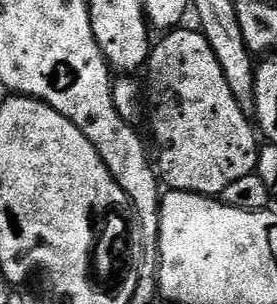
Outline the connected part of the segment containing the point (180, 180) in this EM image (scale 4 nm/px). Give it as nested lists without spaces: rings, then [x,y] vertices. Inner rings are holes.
[[[176,28],[164,33],[160,37],[163,39],[160,42],[158,39],[152,45],[151,57],[147,59],[145,67],[145,98],[146,101],[147,98],[151,101],[151,130],[155,133],[156,144],[159,145],[157,170],[162,181],[172,190],[222,196],[225,188],[233,184],[233,180],[241,180],[241,176],[255,173],[261,142],[252,119],[241,112],[233,92],[229,92],[229,84],[225,84],[225,72],[221,72],[221,64],[217,64],[217,56],[213,56],[209,40],[205,40],[198,29],[183,29]]]

